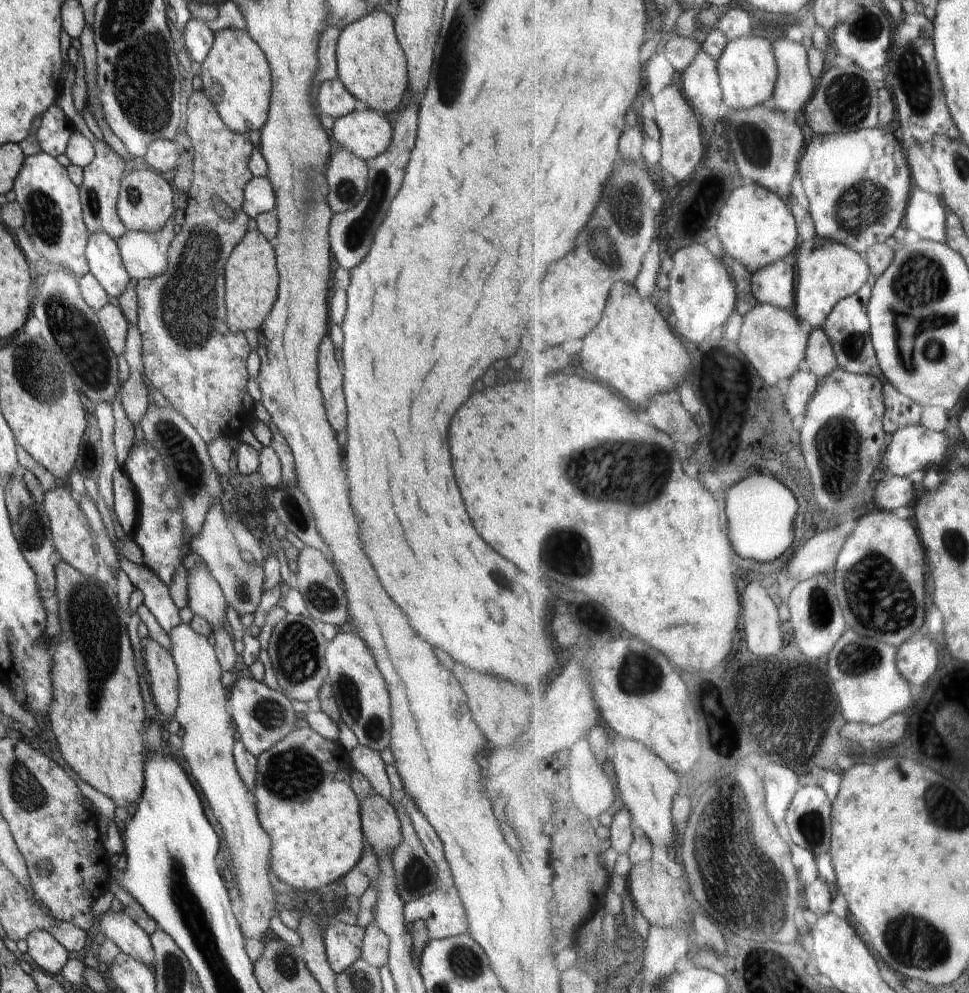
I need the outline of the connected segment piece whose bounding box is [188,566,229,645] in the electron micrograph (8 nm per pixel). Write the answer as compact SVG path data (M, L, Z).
M196 566L188 572L188 596L188 608L194 616L200 616L210 624L212 634L207 639L214 645L216 630L229 627L226 618L227 602L207 566Z

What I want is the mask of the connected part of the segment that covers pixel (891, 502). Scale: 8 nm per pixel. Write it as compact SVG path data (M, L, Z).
M887 476L879 482L876 498L870 509L893 512L916 503L916 484L912 478Z

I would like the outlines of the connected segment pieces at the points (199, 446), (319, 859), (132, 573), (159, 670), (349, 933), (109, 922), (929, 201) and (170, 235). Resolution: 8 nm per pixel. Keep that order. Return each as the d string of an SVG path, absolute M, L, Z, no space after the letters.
M153 401L148 405L147 412L141 418L140 426L144 433L144 440L158 452L158 456L164 462L164 468L170 478L170 486L182 508L180 512L184 518L188 537L198 536L210 506L214 502L220 503L220 497L223 495L218 473L212 466L206 442L180 412L176 409L158 406Z
M308 726L303 728L297 728L294 732L290 732L284 740L277 742L267 750L262 752L257 758L257 769L256 769L256 786L253 790L251 797L256 804L256 812L258 812L258 822L260 826L264 828L264 832L268 834L272 846L270 846L270 871L271 877L277 877L280 882L288 884L294 890L300 890L300 892L313 892L332 884L336 880L342 879L350 870L356 869L357 863L364 852L364 833L362 832L361 816L360 816L360 799L354 794L350 786L350 773L351 773L351 761L349 755L344 747L341 747L337 741L332 742L331 740L322 738L319 734L316 734Z
M120 555L119 563L133 586L141 590L144 606L154 615L164 632L169 635L174 628L178 628L181 623L180 612L164 582L144 565L130 562L124 555Z
M150 638L142 654L151 679L151 692L156 707L164 716L174 716L178 708L179 678L171 653Z
M335 916L328 918L324 928L324 950L335 974L342 974L354 964L355 957L360 956L364 933L362 926L350 926L336 920Z
M112 908L98 917L100 932L115 942L122 952L154 971L154 950L149 935L132 918L128 918L124 910L112 912Z
M915 185L906 214L906 225L909 231L920 234L922 238L944 244L948 242L949 212L941 197Z
M171 217L160 232L145 235L142 231L126 231L116 240L126 272L133 282L156 278L166 272L169 246L177 235L174 225L174 217Z

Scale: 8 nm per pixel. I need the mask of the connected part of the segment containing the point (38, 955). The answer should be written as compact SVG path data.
M34 930L26 937L28 956L41 970L50 974L60 974L70 956L64 946L54 938L50 931Z

